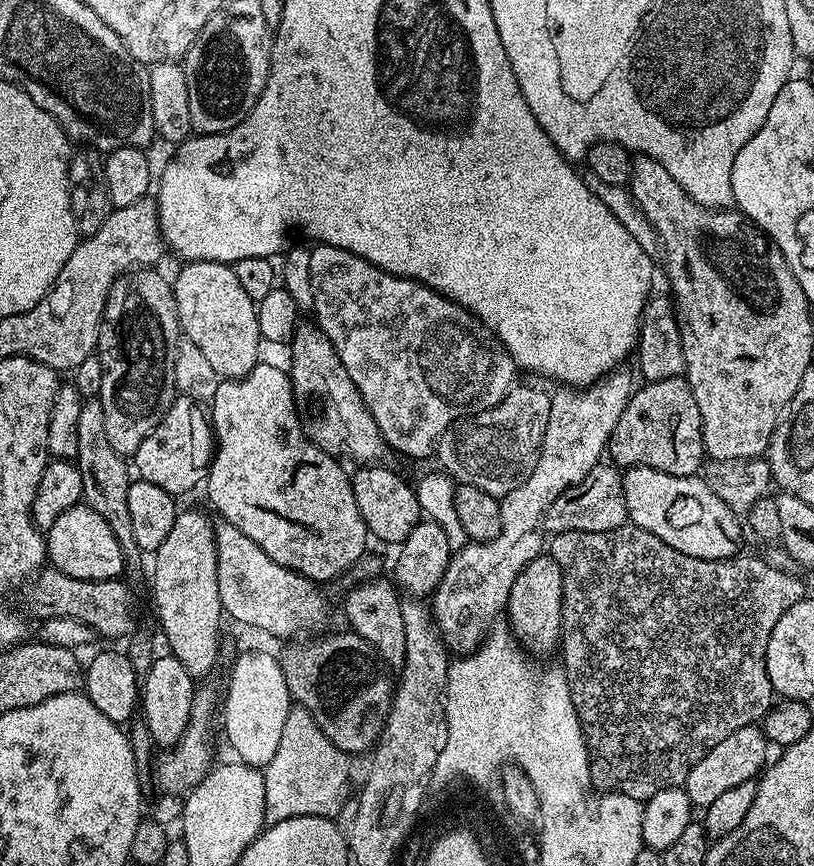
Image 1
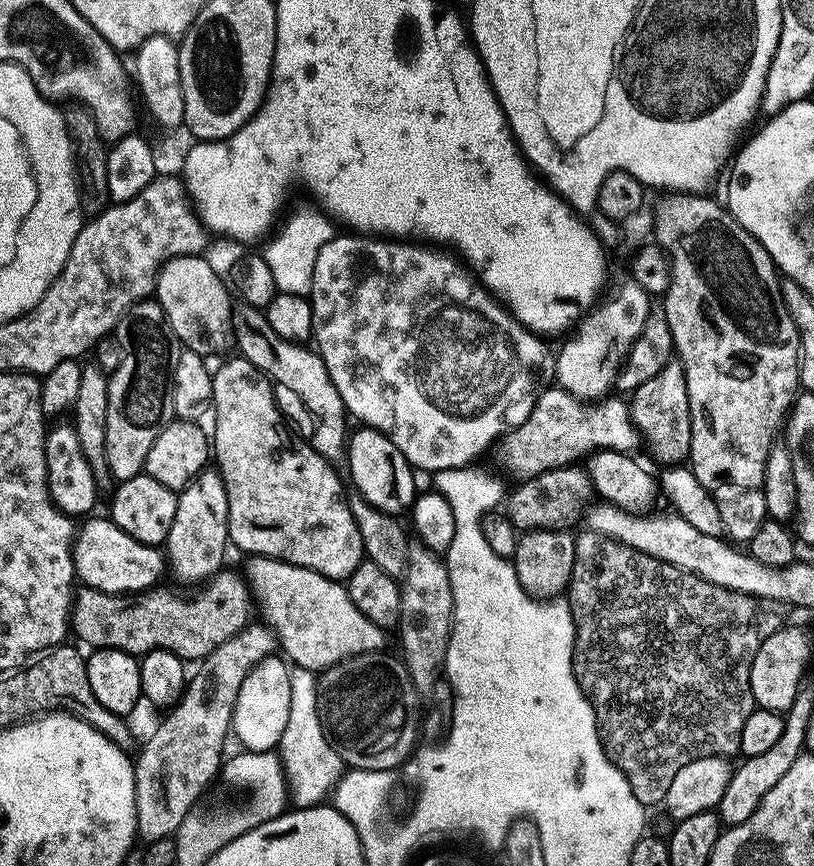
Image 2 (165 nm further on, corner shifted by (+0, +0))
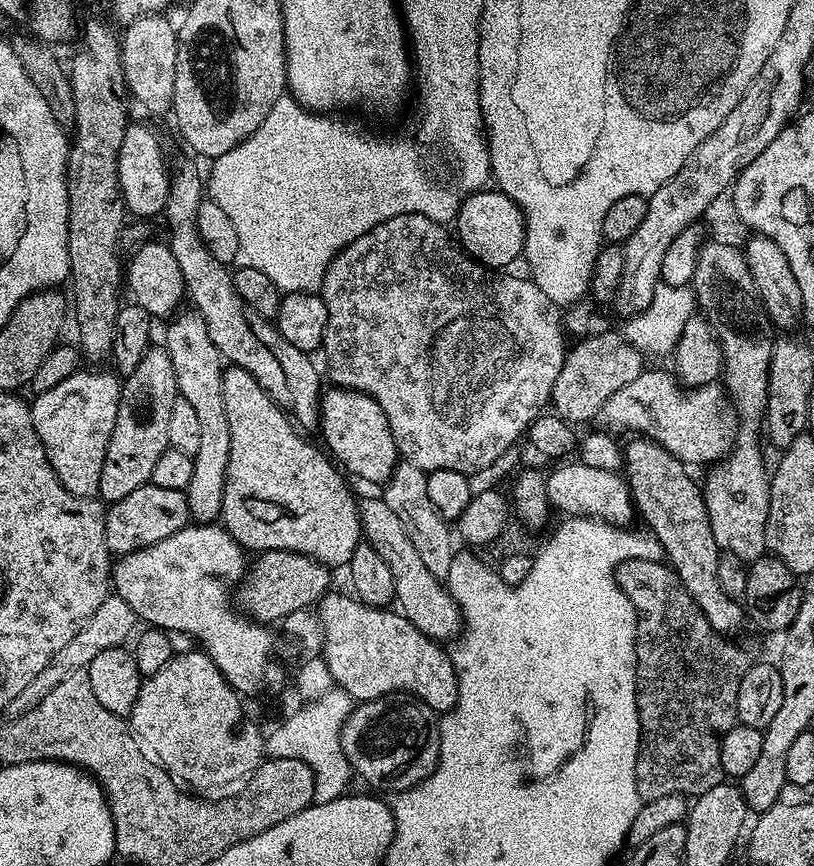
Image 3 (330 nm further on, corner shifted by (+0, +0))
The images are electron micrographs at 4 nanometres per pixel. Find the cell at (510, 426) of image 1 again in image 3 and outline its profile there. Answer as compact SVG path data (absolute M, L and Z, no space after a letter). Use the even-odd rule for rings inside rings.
M651 368L640 372L638 378L634 378L634 382L626 382L622 390L610 394L610 398L606 398L600 412L595 416L595 423L612 434L632 432L628 434L639 434L641 437L658 442L658 446L670 450L670 454L674 454L674 458L678 458L686 466L715 465L732 448L734 433L738 428L733 413L724 412L724 404L726 408L725 389L719 383L713 382L698 384L685 390L671 371L663 372L660 368Z

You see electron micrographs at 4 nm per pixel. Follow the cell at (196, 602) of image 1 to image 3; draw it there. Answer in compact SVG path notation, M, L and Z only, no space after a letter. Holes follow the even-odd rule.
M195 310L183 312L171 317L172 325L169 326L162 344L168 349L170 362L174 362L176 391L196 411L198 434L202 438L202 443L198 445L192 458L194 474L190 474L190 486L186 489L188 515L196 522L212 522L224 511L226 474L230 466L230 422L226 418L226 402L222 398L225 365L200 313Z

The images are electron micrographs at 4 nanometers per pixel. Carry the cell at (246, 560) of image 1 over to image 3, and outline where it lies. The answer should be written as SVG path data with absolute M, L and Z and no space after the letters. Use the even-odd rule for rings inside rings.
M329 590L318 603L320 625L324 631L322 655L333 681L348 691L356 702L389 696L392 692L406 692L409 696L425 700L437 714L450 711L456 705L458 690L458 678L452 665L451 655L447 651L443 652L440 649L443 647L437 641L422 634L399 611L388 612L392 610L363 604L361 600L356 599L355 595L345 592Z

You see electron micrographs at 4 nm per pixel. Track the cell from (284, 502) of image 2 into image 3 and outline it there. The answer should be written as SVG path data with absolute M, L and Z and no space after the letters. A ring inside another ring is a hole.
M225 367L222 398L226 402L226 418L230 422L230 466L224 491L223 527L228 529L241 548L253 548L256 554L286 550L314 558L319 564L347 565L362 542L362 533L358 500L352 497L344 481L345 473L333 463L323 447L315 448L310 441L299 436L301 433L288 413L270 398L264 385L259 384L245 368Z

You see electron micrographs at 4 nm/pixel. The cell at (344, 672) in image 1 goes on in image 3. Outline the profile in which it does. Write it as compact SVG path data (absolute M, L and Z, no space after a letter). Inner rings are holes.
M392 692L389 696L361 700L346 718L346 722L342 726L340 741L342 750L357 777L361 776L366 783L381 788L381 790L376 789L381 793L388 792L384 794L405 792L407 788L420 784L436 769L436 763L440 757L438 714L425 700L409 696L406 692Z

